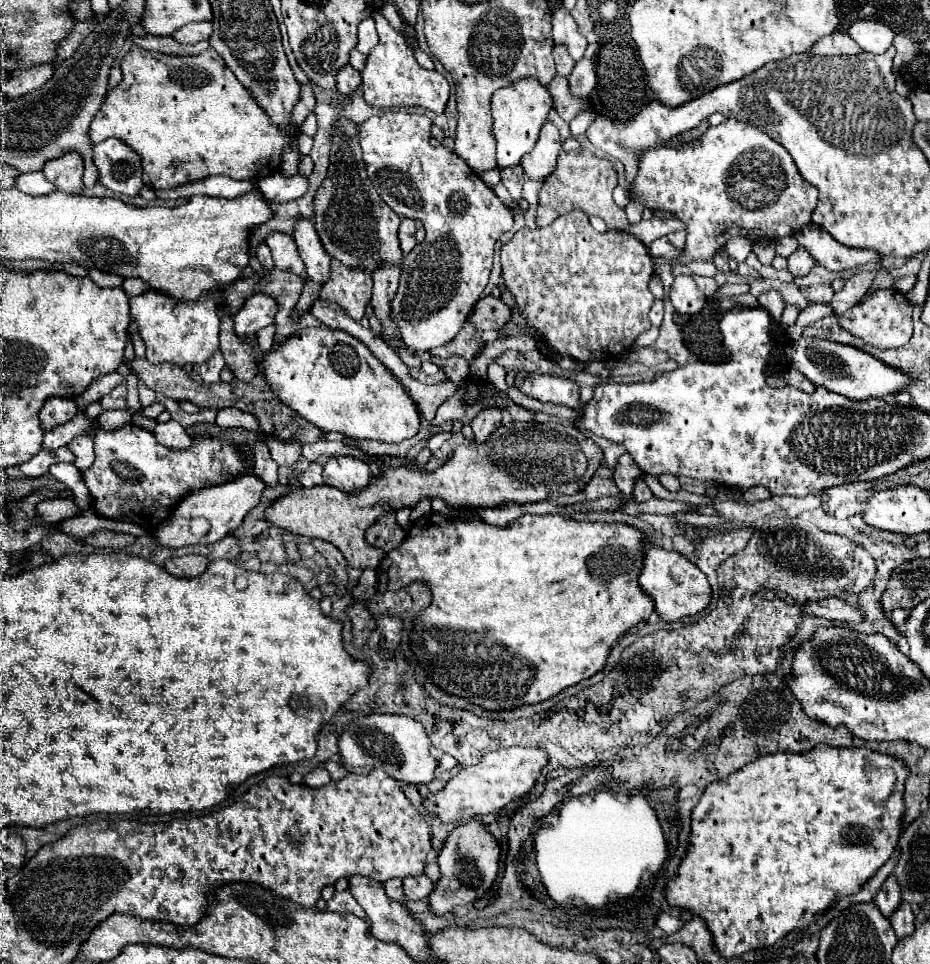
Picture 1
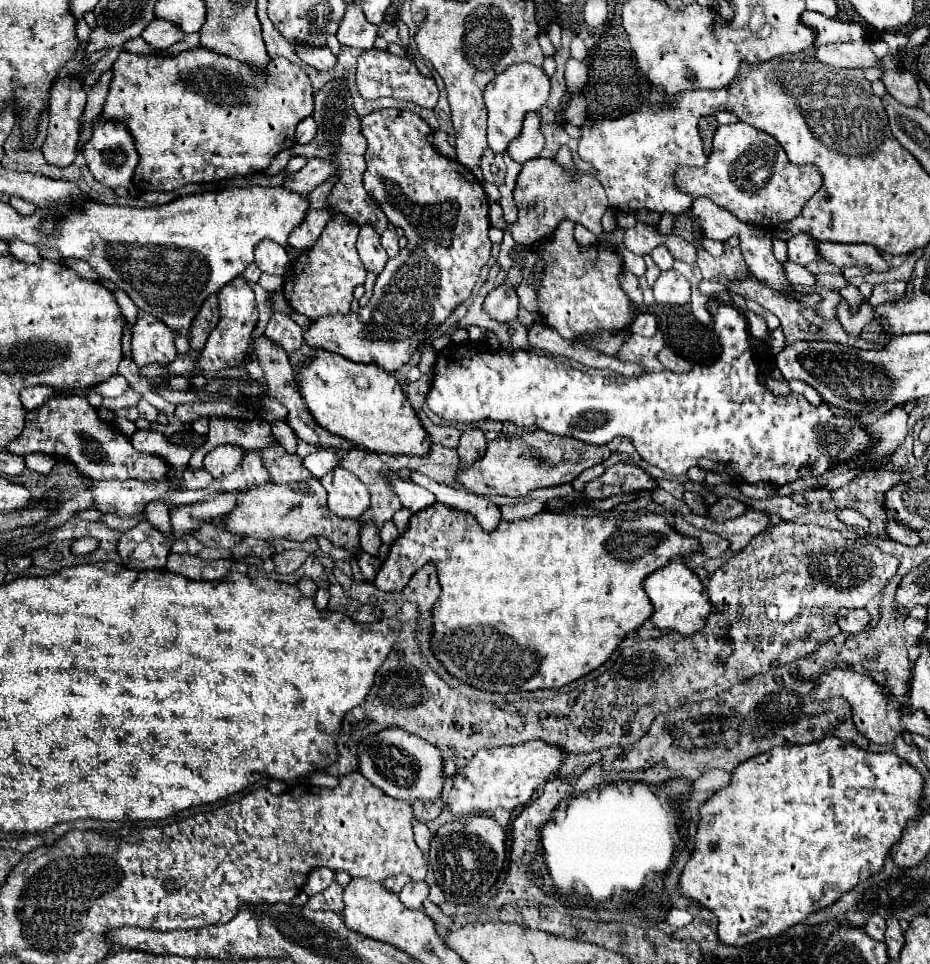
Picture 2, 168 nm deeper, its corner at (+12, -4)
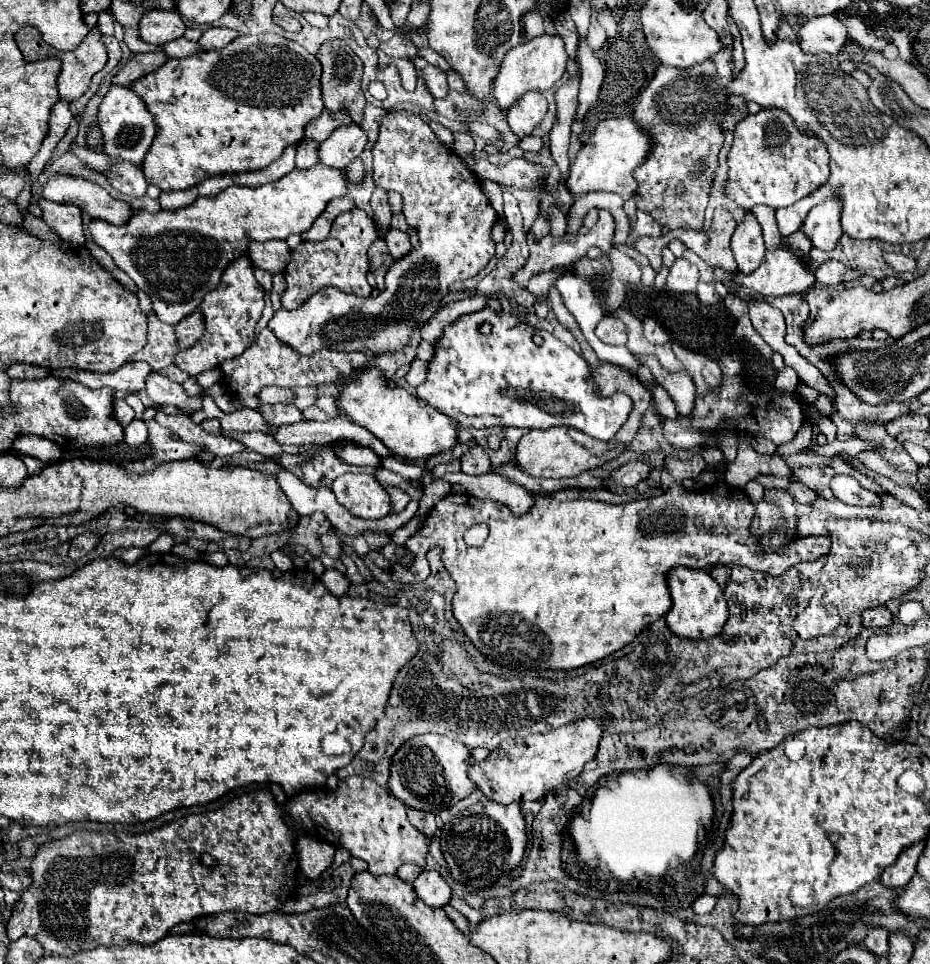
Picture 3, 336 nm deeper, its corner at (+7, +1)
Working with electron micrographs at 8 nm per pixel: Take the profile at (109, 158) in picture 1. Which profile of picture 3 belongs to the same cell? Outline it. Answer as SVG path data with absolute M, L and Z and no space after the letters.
M111 87L109 93L103 97L103 103L99 105L97 123L103 135L103 151L107 157L117 161L129 161L135 165L143 163L155 137L155 123L153 115L145 109L141 97L133 95L129 87Z

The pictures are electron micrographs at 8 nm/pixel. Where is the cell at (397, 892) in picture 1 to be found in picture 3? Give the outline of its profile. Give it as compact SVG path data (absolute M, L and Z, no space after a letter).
M407 863L407 865L401 865L401 867L397 869L397 877L403 879L403 881L407 881L407 883L411 883L413 879L417 879L417 873L421 873L421 871L423 871L423 869L421 869L419 865Z

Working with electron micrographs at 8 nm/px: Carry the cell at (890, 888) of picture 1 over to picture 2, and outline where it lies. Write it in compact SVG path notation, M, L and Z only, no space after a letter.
M872 916L872 920L868 920L868 924L864 926L864 932L878 942L884 940L884 930L886 930L886 920L882 920L880 916Z

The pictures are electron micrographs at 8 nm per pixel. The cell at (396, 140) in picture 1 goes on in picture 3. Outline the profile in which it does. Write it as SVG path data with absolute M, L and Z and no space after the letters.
M385 111L383 119L379 121L379 137L373 145L373 181L377 187L385 187L385 191L395 191L403 197L403 215L409 227L417 231L419 247L411 249L409 255L389 267L385 275L385 291L381 291L375 299L357 299L353 295L345 295L341 299L341 291L335 287L325 287L293 311L283 307L275 311L273 319L269 321L269 329L303 355L311 355L313 351L321 349L347 353L367 351L373 357L403 353L411 343L413 331L417 331L421 323L427 323L435 315L437 307L441 307L449 287L457 281L475 277L481 269L485 269L489 259L495 257L495 241L491 237L491 227L497 221L495 209L491 207L467 163L455 151L443 147L429 123L425 123L419 115L411 111Z

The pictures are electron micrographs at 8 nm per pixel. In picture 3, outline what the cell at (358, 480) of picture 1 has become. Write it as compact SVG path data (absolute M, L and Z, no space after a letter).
M345 473L331 485L337 501L355 517L379 519L389 515L389 495L369 473Z

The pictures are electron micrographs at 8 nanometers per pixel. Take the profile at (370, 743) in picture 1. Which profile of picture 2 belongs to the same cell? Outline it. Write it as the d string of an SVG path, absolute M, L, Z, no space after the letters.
M388 728L360 742L360 772L386 796L396 800L434 802L444 788L442 752L430 742L400 728Z

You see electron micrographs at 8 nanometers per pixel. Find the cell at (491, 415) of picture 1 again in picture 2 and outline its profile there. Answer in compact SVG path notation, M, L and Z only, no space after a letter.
M466 430L460 436L460 444L458 444L458 456L460 456L460 466L472 466L476 460L480 460L486 452L486 438L482 430Z

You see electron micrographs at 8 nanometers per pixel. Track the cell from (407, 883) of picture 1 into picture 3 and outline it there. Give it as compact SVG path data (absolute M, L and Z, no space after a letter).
M423 871L415 881L413 889L417 897L429 907L443 907L451 899L451 887L437 871Z

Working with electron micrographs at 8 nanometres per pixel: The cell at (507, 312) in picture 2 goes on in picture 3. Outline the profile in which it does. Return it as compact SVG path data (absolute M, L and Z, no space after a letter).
M599 211L599 221L593 229L587 229L587 227L581 227L579 233L575 237L551 237L551 235L545 235L541 241L533 241L529 239L529 245L531 245L531 255L527 259L527 263L513 273L513 281L525 289L529 279L541 271L549 271L557 265L573 265L579 257L583 257L587 253L587 249L591 245L597 245L603 249L603 253L609 253L613 247L611 247L611 239L613 239L613 231L615 231L615 223L613 223L613 217L609 211Z

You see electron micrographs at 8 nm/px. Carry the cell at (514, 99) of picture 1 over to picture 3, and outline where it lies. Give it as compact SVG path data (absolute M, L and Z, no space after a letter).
M543 35L543 37L537 37L529 43L517 45L511 51L507 51L507 55L501 63L501 71L495 79L495 91L493 91L499 109L503 113L507 113L509 107L517 105L517 99L521 99L521 95L525 95L527 91L551 89L563 77L565 63L567 63L567 53L565 53L565 45L559 35L555 35L555 37Z

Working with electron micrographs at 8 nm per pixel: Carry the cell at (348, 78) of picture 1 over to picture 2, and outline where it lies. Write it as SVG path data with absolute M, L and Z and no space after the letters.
M294 44L294 46L296 46L298 58L304 64L310 64L318 70L328 70L336 64L336 58L334 58L334 54L330 52L328 46L316 46L316 48L312 48L310 44L306 44L306 46L304 44Z

